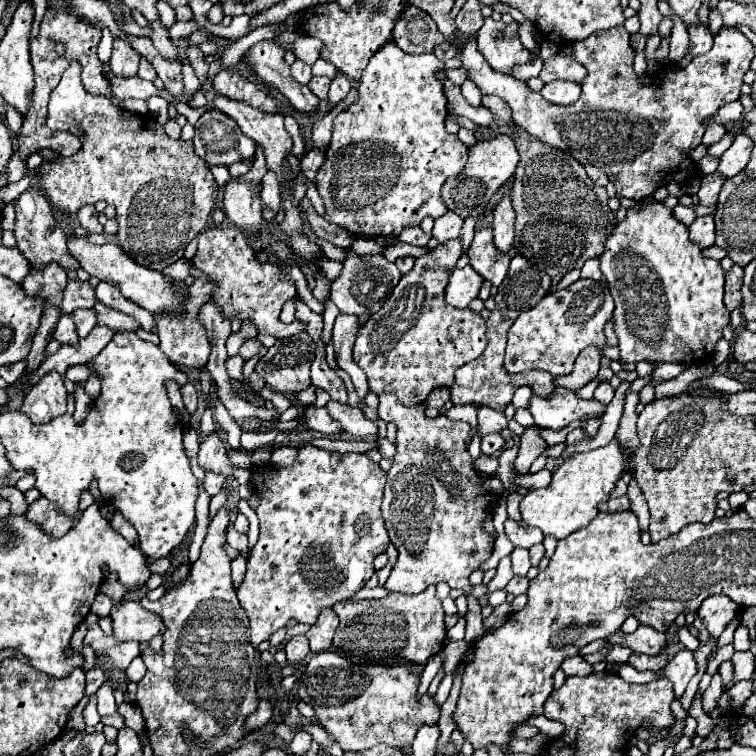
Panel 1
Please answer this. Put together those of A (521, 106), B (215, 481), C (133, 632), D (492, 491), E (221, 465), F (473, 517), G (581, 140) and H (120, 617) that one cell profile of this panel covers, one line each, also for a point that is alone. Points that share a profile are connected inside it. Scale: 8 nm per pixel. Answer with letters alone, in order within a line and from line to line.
A G
B
C H
D F
E

